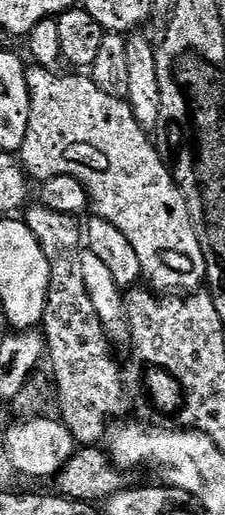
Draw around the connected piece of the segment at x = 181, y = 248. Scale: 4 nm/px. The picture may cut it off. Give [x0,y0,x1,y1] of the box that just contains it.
[20,68,206,295]

